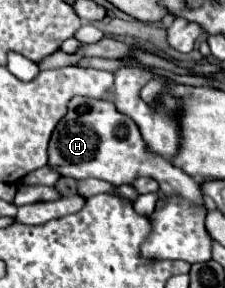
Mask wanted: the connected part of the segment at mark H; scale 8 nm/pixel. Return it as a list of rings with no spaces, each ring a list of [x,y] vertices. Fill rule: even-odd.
[[[73,97],[67,105],[67,115],[59,121],[49,143],[49,165],[63,177],[73,179],[103,179],[111,185],[131,183],[135,177],[153,177],[165,195],[181,195],[189,201],[203,203],[199,183],[183,173],[183,169],[171,165],[171,161],[151,153],[139,133],[139,127],[131,117],[123,117],[111,101]]]

